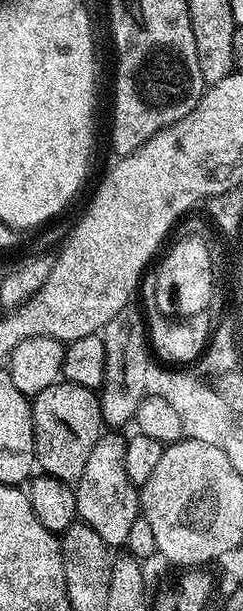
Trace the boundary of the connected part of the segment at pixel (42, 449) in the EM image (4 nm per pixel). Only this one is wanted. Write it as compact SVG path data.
M62 379L57 384L47 387L47 391L38 393L32 398L31 404L33 406L33 434L37 448L36 464L40 472L49 473L55 479L76 483L83 475L83 467L91 455L91 447L95 447L95 443L103 432L100 396L92 389Z

